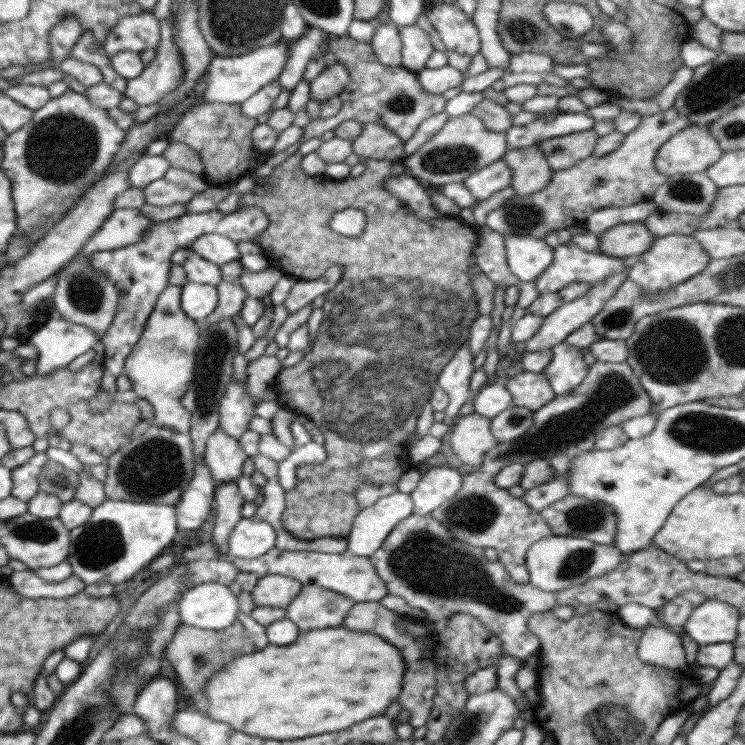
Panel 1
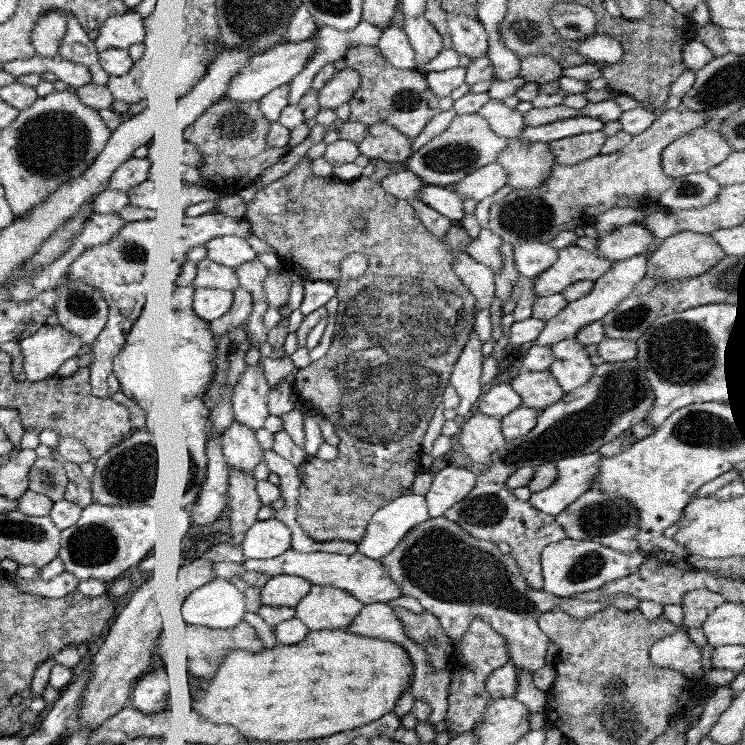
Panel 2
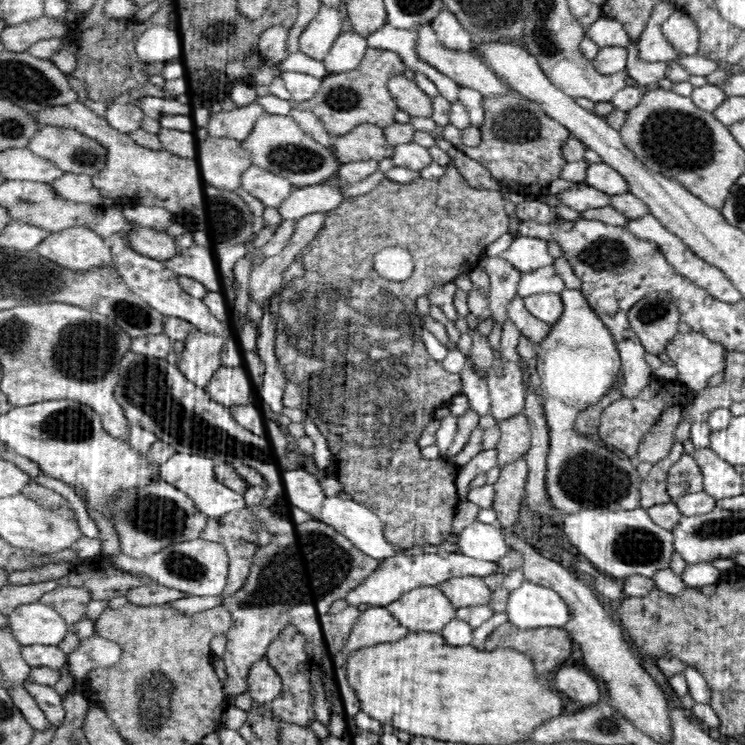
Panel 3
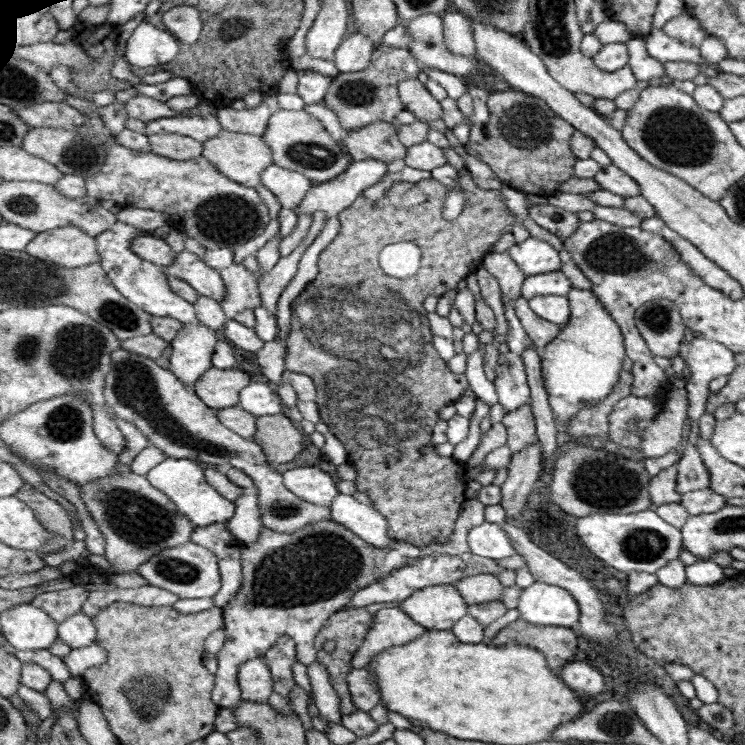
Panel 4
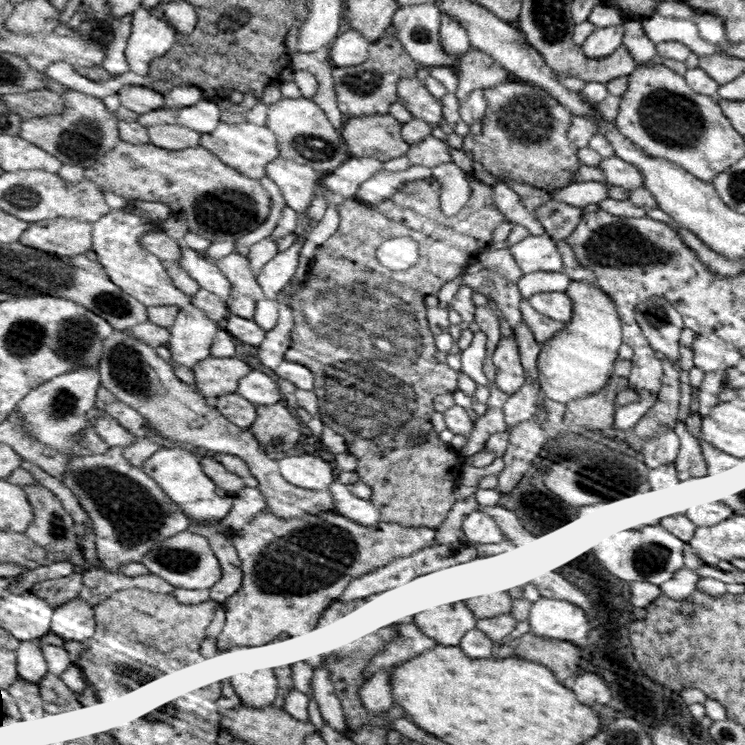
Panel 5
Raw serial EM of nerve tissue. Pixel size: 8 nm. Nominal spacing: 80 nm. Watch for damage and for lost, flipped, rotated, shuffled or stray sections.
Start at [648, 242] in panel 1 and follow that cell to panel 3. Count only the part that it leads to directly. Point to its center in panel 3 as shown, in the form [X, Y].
[151, 244]

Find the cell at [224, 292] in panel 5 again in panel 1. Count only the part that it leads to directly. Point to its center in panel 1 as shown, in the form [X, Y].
[571, 264]

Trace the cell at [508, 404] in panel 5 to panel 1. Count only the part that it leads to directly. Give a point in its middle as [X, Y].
[224, 456]

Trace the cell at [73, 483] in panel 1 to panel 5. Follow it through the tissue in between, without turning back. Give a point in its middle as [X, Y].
[688, 463]

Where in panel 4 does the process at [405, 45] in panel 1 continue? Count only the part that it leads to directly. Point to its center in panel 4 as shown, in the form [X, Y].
[326, 34]

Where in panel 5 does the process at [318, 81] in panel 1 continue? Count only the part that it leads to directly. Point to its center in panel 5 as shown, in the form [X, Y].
[423, 107]

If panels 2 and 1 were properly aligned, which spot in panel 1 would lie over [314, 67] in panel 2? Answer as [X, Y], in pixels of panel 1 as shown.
[304, 67]

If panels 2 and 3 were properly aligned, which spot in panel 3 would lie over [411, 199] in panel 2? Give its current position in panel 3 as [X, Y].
[332, 201]

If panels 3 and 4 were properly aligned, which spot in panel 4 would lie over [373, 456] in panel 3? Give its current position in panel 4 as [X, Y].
[382, 454]

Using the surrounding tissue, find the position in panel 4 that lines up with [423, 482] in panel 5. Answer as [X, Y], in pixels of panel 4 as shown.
[428, 496]

